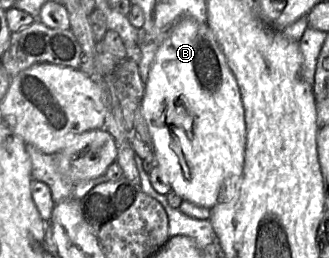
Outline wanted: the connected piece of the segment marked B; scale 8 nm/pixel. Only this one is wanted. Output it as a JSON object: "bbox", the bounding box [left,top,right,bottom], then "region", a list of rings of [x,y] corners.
{"bbox":[141,17,246,209],"region":[[[191,17],[179,19],[169,31],[168,36],[163,40],[155,54],[148,79],[144,86],[144,94],[141,102],[142,113],[147,123],[149,133],[153,140],[156,165],[159,167],[163,177],[165,177],[171,189],[183,200],[190,201],[196,205],[212,209],[220,202],[229,202],[237,196],[243,178],[245,147],[246,147],[246,123],[245,112],[241,99],[239,86],[228,66],[225,55],[215,39],[212,31],[206,23],[197,22]]]}

